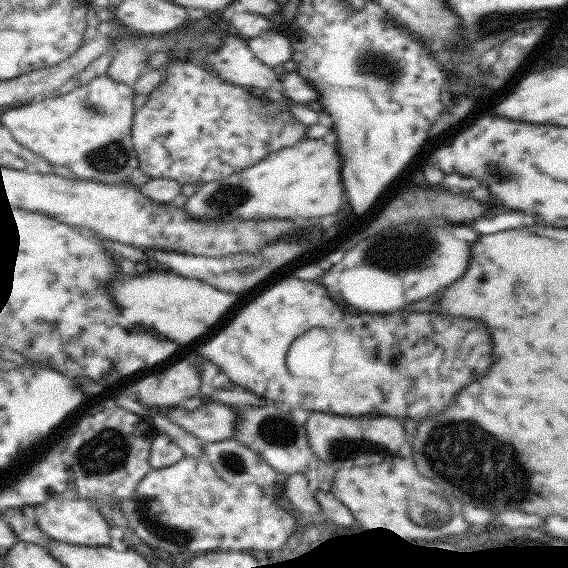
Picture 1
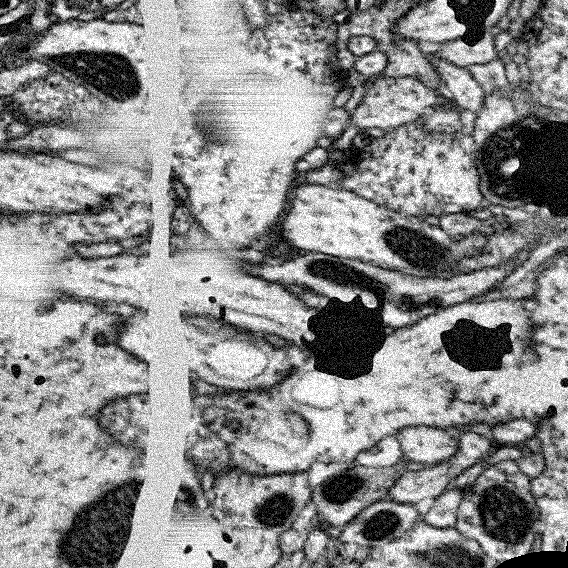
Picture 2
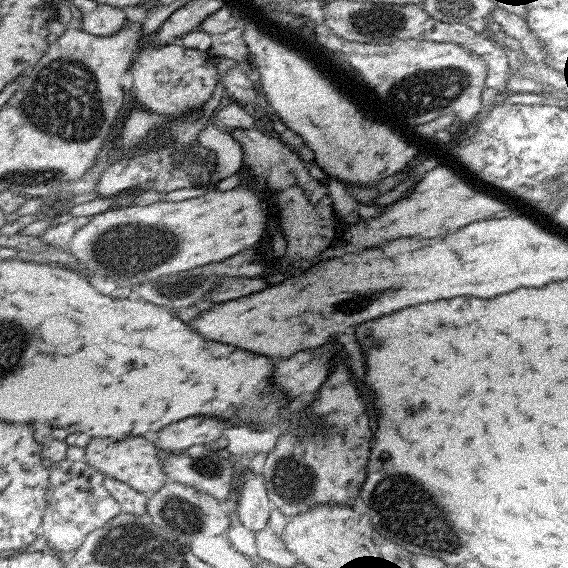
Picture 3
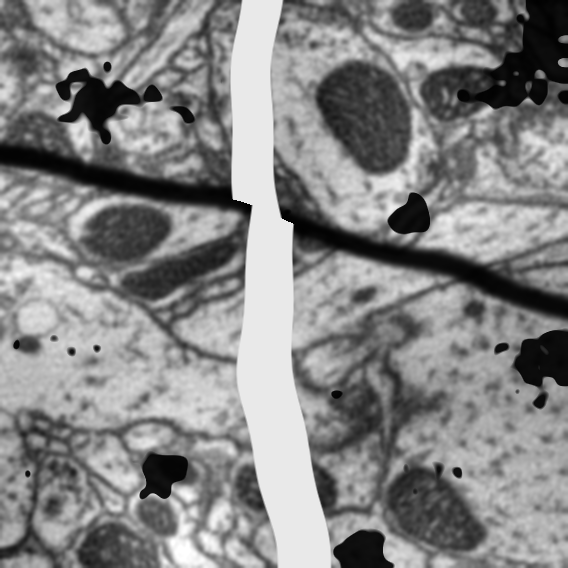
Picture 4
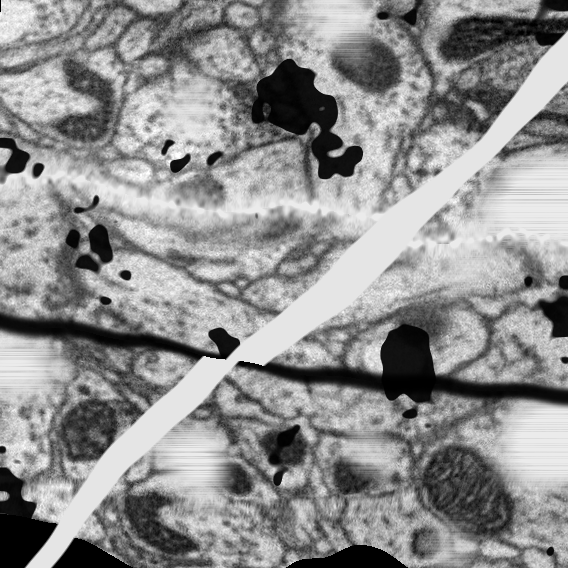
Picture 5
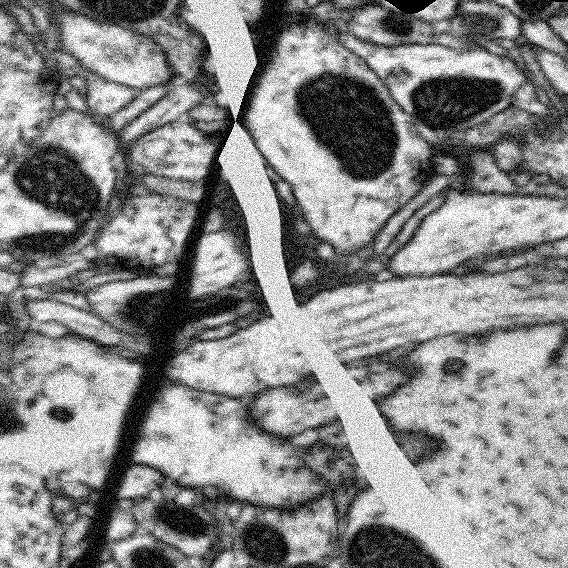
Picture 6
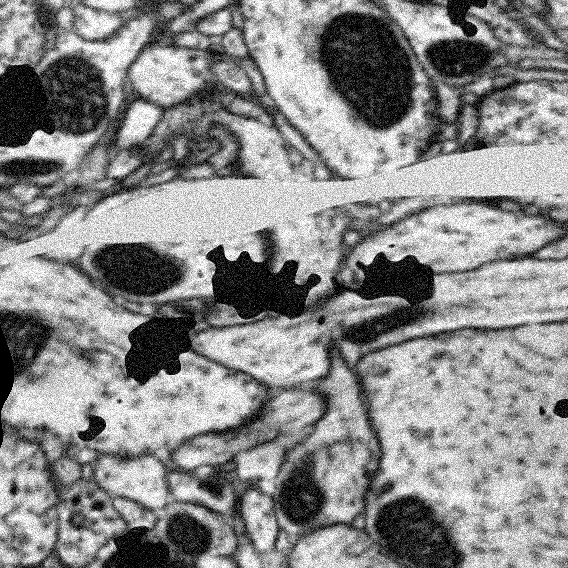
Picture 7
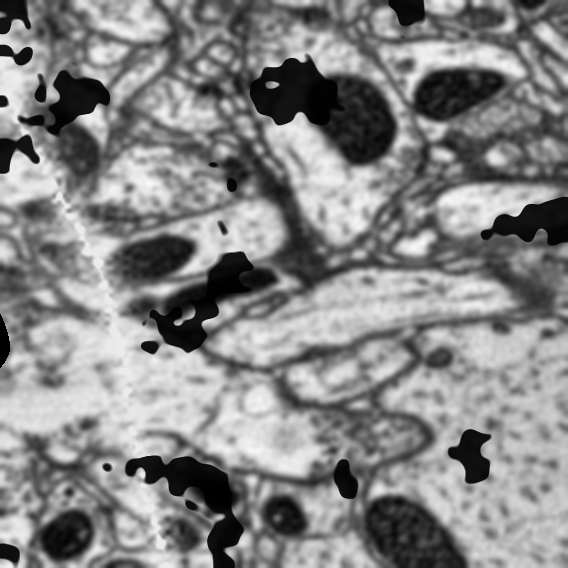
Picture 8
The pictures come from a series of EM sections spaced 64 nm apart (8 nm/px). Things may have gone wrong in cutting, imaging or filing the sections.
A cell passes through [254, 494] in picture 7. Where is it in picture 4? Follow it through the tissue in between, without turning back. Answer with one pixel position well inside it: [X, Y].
[220, 515]

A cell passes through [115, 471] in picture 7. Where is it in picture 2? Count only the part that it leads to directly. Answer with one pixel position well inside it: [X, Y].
[430, 483]

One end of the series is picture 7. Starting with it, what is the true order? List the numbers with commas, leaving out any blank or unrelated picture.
7, 3, 4, 6, 8, 2, 5, 1

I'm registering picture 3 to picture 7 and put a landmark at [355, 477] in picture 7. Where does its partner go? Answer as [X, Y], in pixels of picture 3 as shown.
[346, 451]

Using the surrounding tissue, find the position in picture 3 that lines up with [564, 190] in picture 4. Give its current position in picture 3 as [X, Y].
[535, 182]

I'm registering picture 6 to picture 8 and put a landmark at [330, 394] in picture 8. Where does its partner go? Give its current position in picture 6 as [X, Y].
[311, 420]

